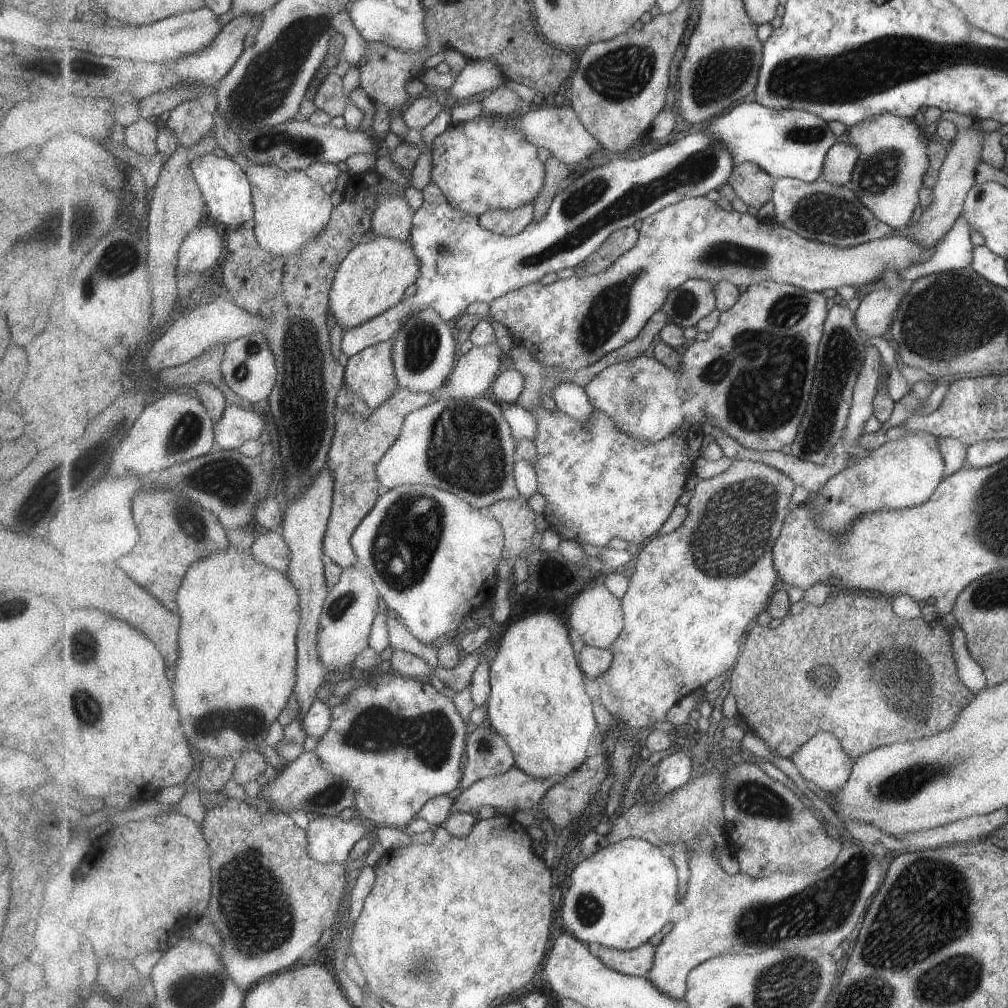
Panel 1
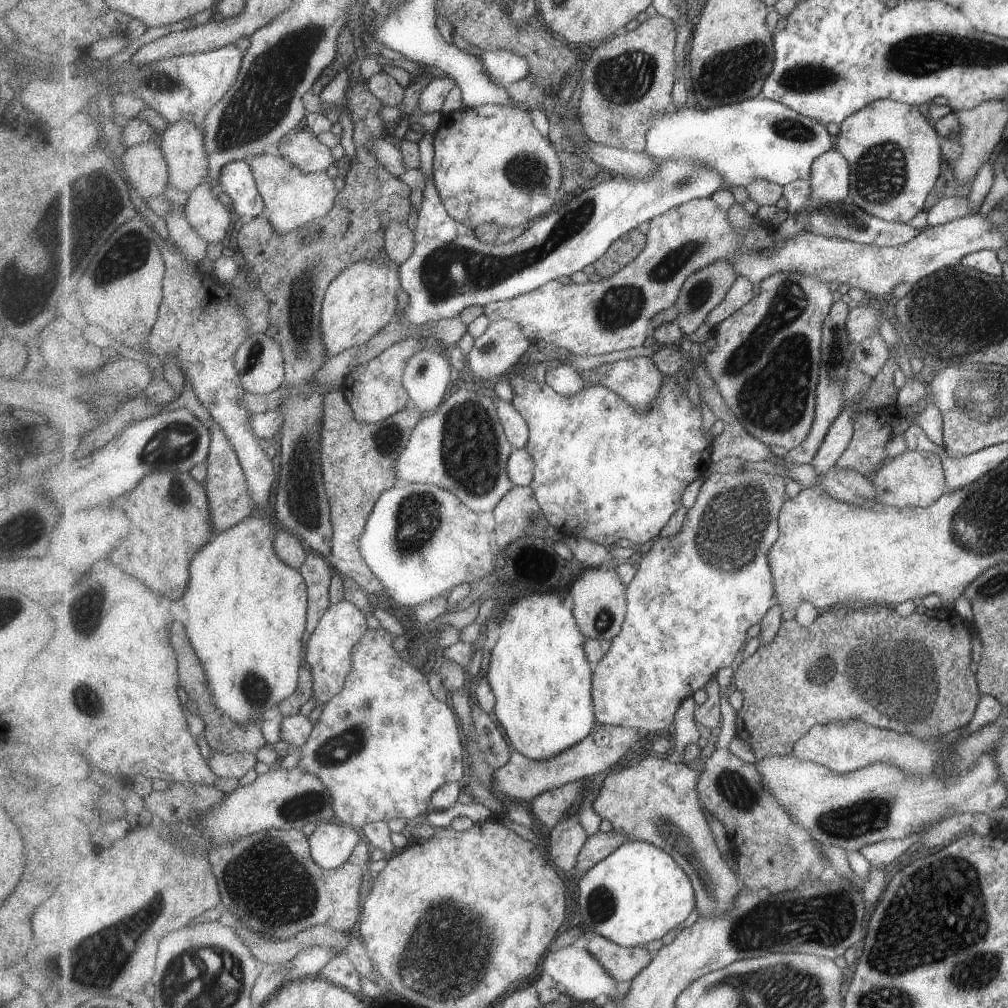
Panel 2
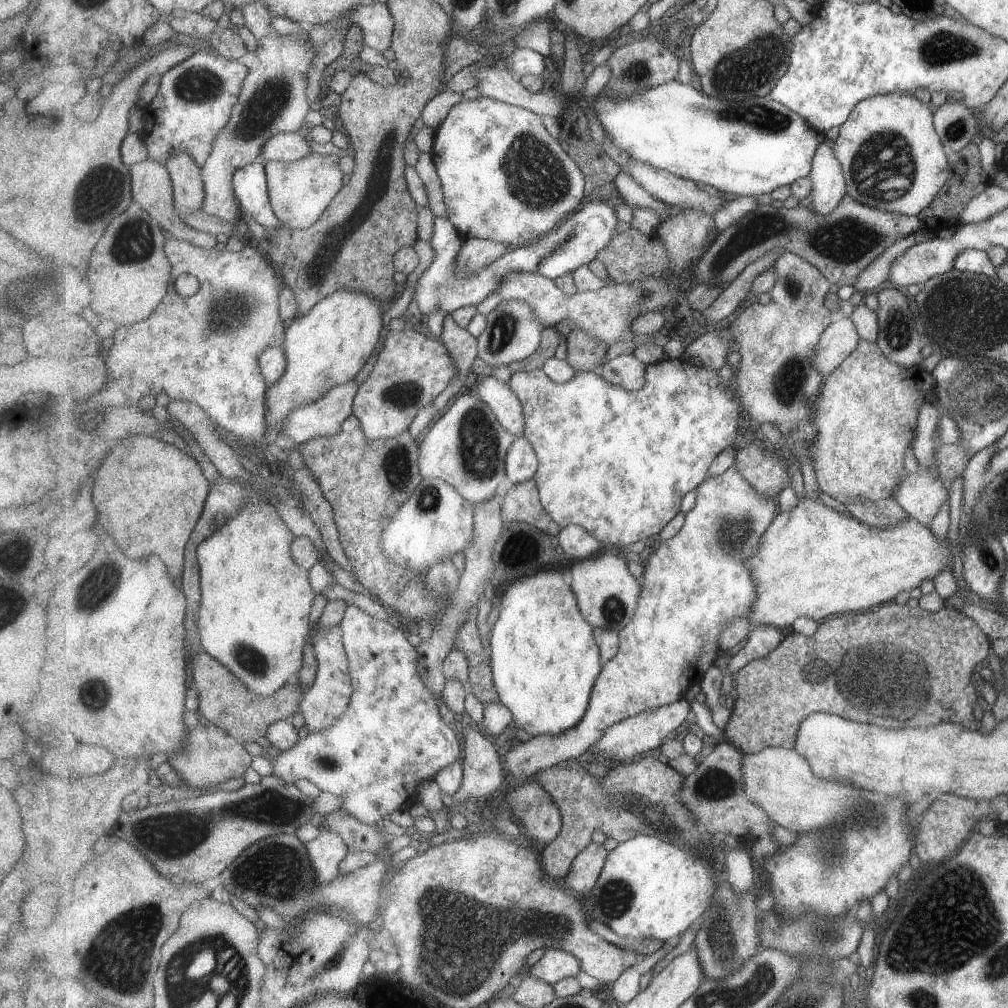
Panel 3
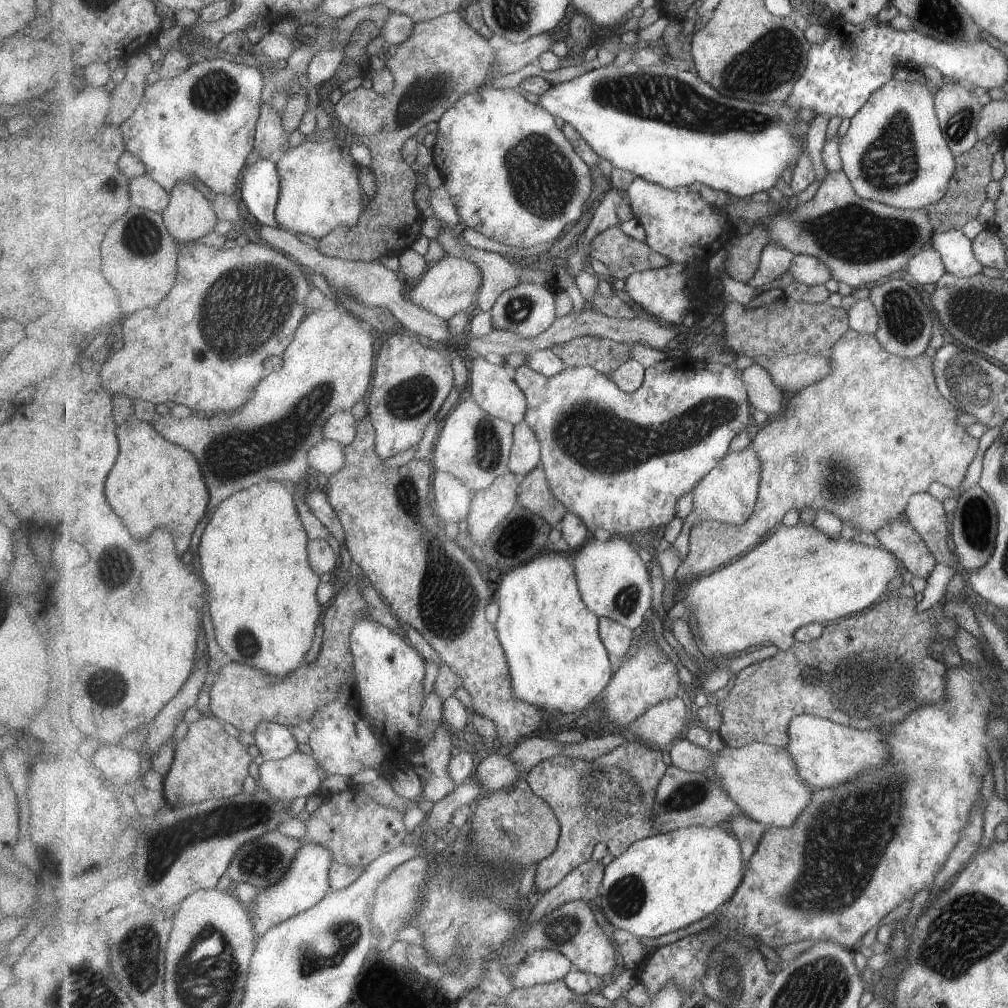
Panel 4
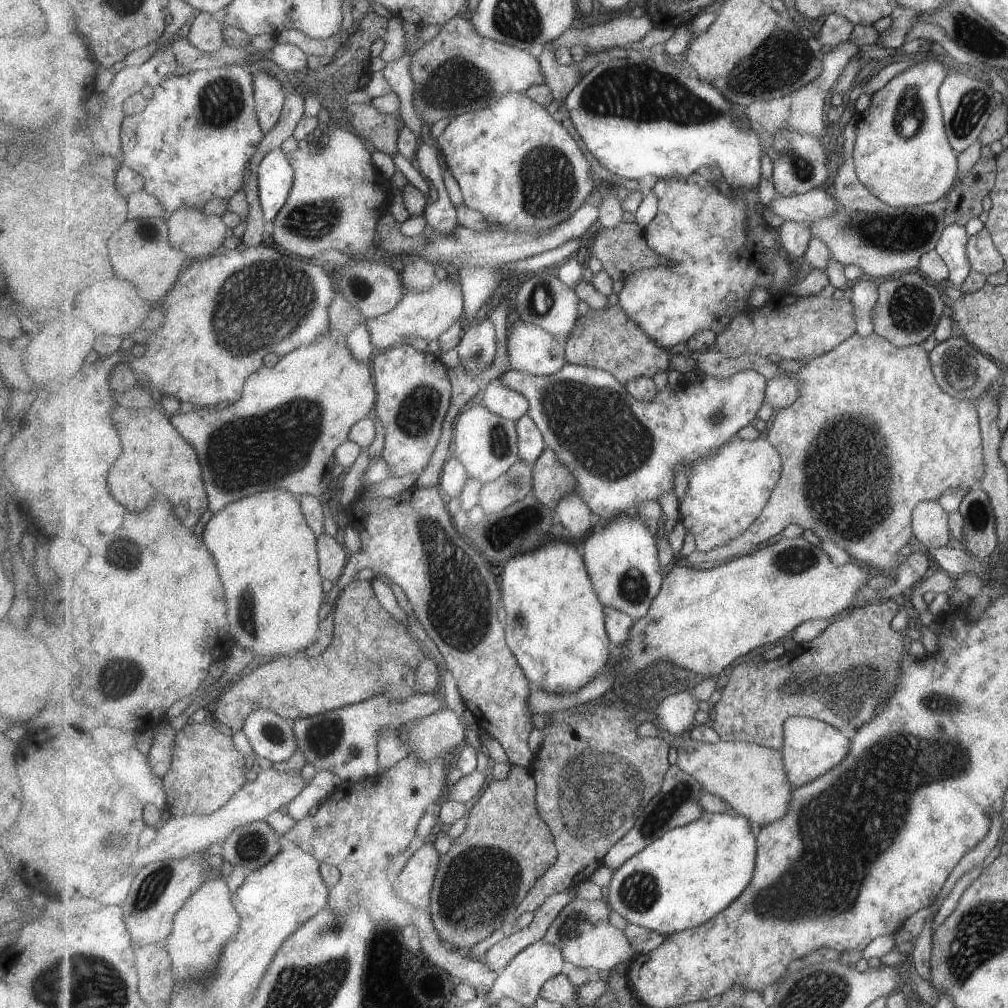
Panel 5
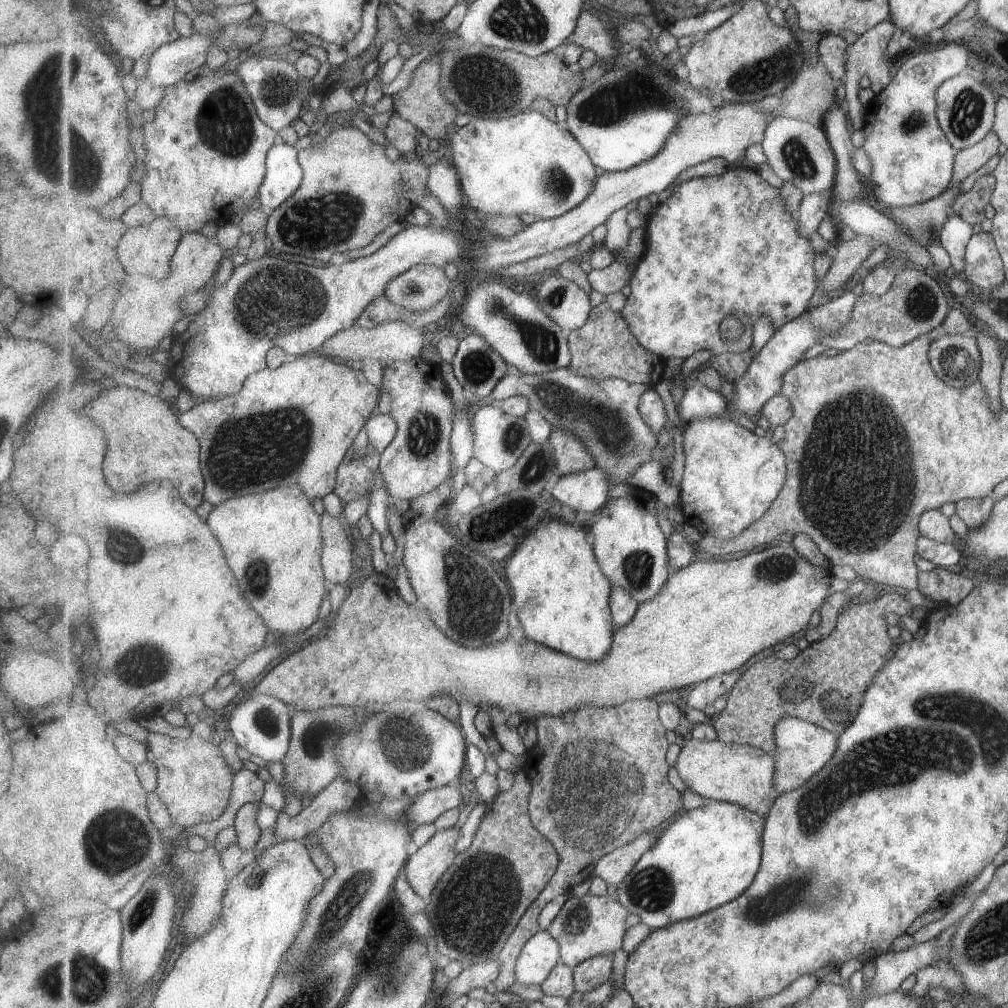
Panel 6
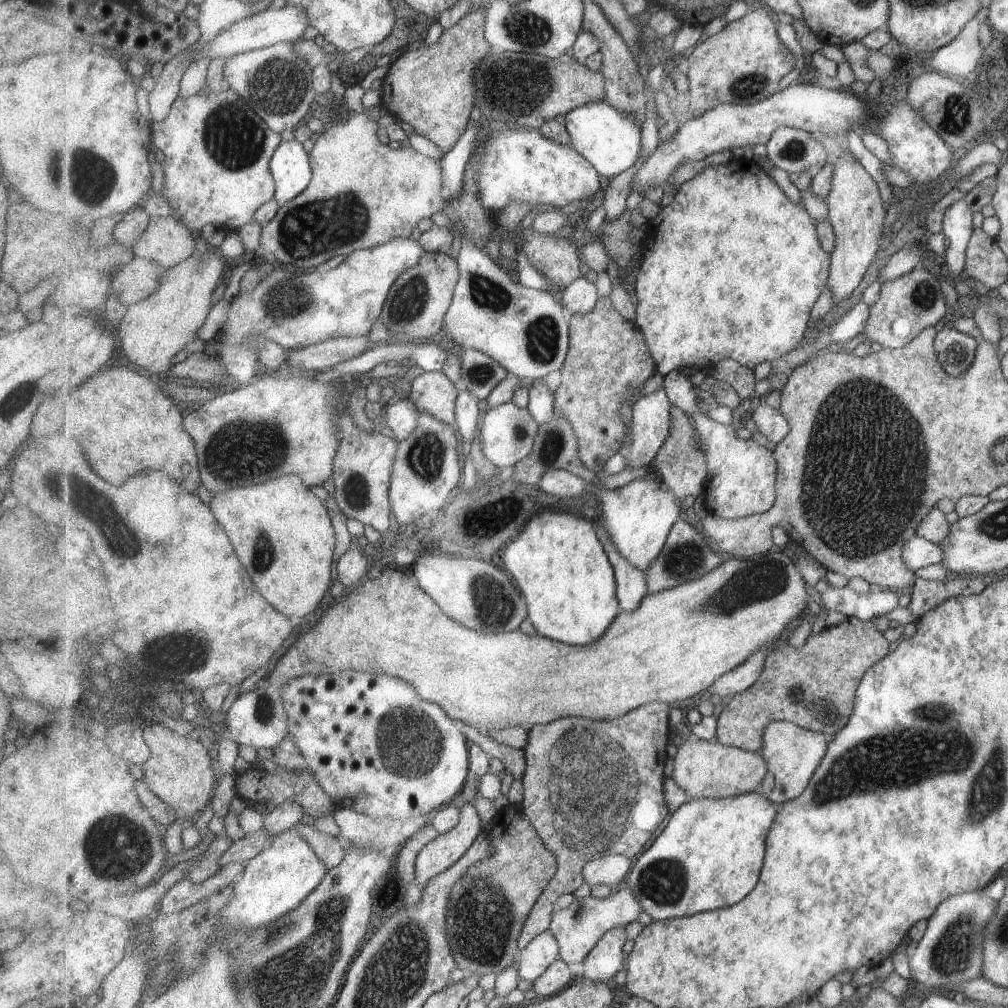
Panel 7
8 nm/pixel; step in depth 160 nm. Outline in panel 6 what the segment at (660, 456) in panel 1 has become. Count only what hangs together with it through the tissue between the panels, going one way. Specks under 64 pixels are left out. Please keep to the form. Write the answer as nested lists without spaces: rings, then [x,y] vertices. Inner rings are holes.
[[[852,291],[844,292],[832,302],[815,309],[809,309],[803,316],[780,328],[760,350],[759,356],[751,360],[746,373],[733,382],[736,394],[730,402],[728,401],[728,408],[734,407],[743,412],[740,414],[745,416],[753,416],[760,412],[769,400],[781,392],[784,372],[789,372],[795,364],[803,360],[807,350],[811,350],[815,344],[821,343],[822,339],[828,335],[841,331],[851,322],[856,302],[856,294],[853,294]],[[509,366],[509,372],[497,383],[490,401],[503,402],[517,395],[527,397],[533,409],[543,413],[555,429],[572,430],[596,458],[597,465],[605,470],[611,486],[626,482],[626,478],[643,463],[654,458],[654,450],[660,443],[660,435],[647,424],[640,411],[640,400],[653,386],[652,383],[630,383],[623,379],[608,379],[605,382],[595,381],[591,377],[577,374],[570,366],[543,374],[525,374],[516,366]]]

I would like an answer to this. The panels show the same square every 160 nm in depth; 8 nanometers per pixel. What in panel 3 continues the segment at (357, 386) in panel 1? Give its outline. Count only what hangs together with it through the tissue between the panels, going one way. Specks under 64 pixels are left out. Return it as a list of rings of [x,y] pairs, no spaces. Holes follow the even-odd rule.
[[[394,327],[387,334],[383,347],[371,374],[360,386],[354,399],[354,416],[357,416],[364,427],[365,435],[373,441],[393,439],[409,431],[419,412],[430,406],[447,385],[451,384],[451,380],[456,380],[458,372],[447,346],[434,336],[417,329],[408,327],[400,331],[398,327]]]

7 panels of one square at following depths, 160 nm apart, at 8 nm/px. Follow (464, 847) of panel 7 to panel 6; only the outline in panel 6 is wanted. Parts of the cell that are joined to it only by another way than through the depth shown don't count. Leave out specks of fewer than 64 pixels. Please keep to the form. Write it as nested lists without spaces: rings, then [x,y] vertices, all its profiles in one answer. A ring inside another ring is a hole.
[[[461,827],[436,833],[415,852],[407,864],[407,878],[417,894],[425,900],[433,894],[441,876],[449,870],[458,855],[455,844],[459,842]]]

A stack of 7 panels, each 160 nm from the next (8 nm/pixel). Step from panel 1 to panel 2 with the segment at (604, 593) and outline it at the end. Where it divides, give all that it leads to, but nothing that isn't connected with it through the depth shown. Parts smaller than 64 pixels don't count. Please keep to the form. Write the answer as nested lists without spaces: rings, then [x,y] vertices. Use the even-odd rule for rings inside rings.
[[[586,568],[566,592],[576,621],[588,639],[612,641],[628,616],[628,586],[623,584],[616,569]]]

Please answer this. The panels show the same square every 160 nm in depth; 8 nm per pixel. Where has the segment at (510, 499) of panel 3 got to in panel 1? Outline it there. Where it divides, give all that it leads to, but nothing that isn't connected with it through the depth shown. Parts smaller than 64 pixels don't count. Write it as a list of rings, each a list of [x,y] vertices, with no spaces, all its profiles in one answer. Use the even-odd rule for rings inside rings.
[[[521,495],[517,500],[499,500],[495,504],[486,507],[486,512],[491,514],[505,530],[506,546],[503,558],[513,562],[517,560],[523,551],[531,546],[530,538],[533,538],[535,512],[529,508],[525,496]]]

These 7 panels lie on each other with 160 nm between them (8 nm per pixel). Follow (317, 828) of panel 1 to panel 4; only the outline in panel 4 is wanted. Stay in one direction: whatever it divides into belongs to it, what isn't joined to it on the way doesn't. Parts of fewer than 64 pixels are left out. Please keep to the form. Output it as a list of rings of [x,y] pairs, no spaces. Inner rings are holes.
[[[306,842],[305,846],[299,850],[297,858],[293,860],[289,872],[283,876],[281,882],[277,882],[271,888],[265,888],[263,892],[259,890],[259,896],[253,900],[251,906],[247,906],[252,912],[253,924],[255,924],[255,934],[261,939],[271,928],[277,924],[297,916],[303,910],[309,910],[311,906],[320,904],[323,898],[331,891],[331,866],[335,862],[333,852],[325,848],[325,844],[317,842]]]

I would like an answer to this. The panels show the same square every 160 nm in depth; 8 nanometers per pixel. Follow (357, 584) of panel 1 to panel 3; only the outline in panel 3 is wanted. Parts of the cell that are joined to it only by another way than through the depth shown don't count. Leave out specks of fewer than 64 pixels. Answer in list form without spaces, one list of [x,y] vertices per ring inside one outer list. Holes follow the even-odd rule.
[[[343,626],[333,628],[315,627],[312,634],[319,671],[313,686],[300,703],[300,712],[310,732],[321,732],[329,728],[349,706],[353,694],[353,682],[349,668],[349,660],[344,644]]]

